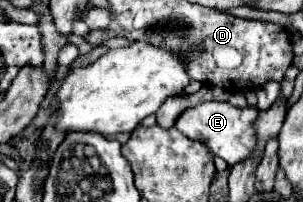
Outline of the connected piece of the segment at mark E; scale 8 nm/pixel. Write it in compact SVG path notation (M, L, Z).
M201 102L181 112L175 120L175 128L193 140L205 140L215 156L223 158L229 166L233 166L235 162L251 156L251 150L255 146L253 118L257 118L257 108L237 108L229 102Z

